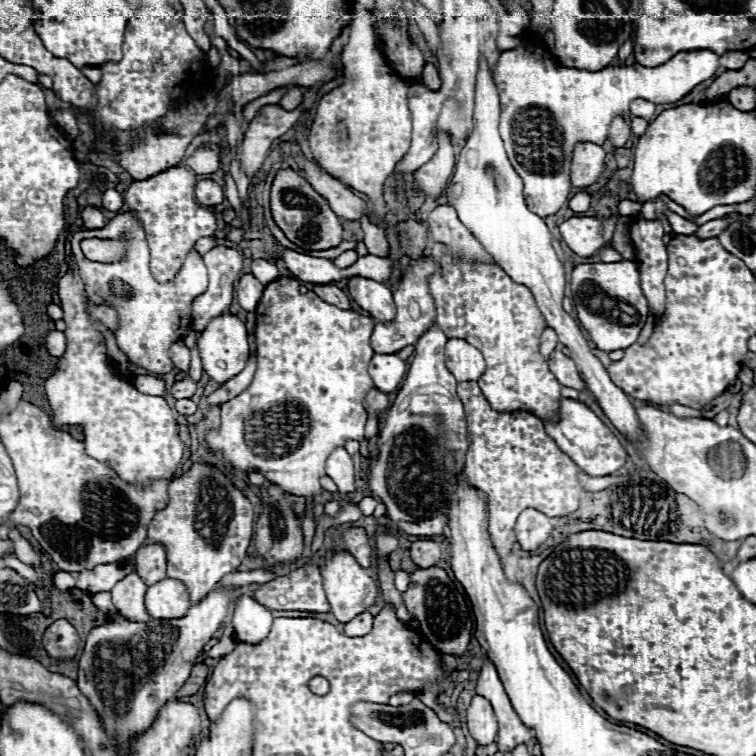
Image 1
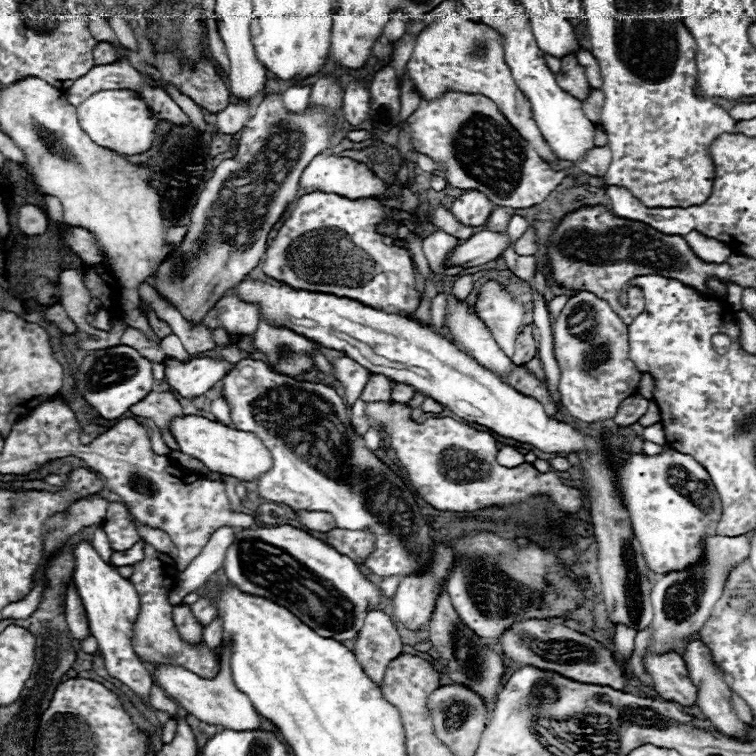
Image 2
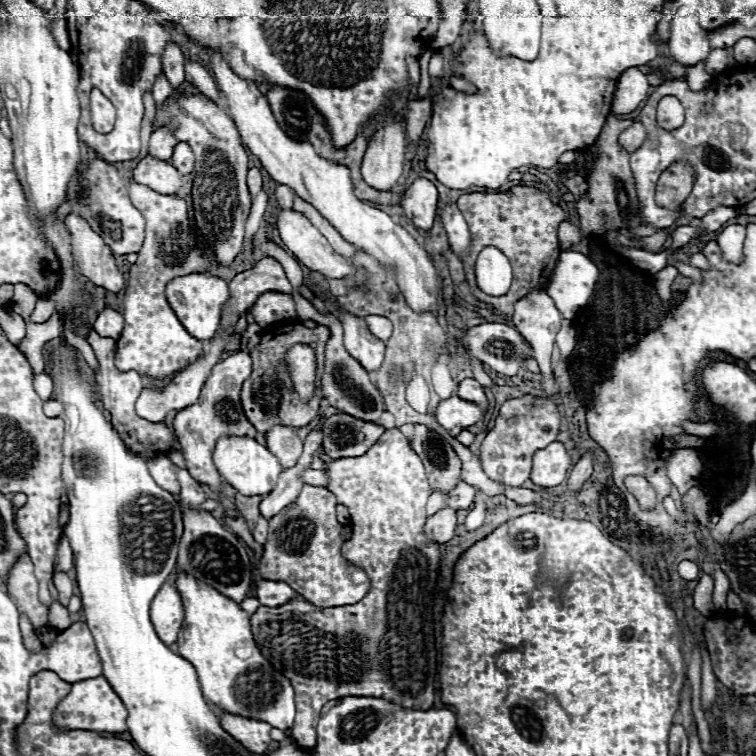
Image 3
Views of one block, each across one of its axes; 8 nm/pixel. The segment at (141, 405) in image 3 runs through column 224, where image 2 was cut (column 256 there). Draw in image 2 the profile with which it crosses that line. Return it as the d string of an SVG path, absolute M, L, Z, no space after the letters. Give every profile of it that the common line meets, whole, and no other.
M262 318L254 334L254 344L266 354L268 364L280 374L302 376L304 370L312 368L308 354L316 348L316 344L290 328L272 326Z

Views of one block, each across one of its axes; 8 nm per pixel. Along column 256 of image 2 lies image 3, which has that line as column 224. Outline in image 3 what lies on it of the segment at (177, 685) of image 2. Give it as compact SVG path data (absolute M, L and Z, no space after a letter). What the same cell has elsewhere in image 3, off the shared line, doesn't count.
M222 714L222 726L224 730L238 740L248 752L252 754L266 754L270 748L270 724L258 722L258 720L248 720L236 714Z

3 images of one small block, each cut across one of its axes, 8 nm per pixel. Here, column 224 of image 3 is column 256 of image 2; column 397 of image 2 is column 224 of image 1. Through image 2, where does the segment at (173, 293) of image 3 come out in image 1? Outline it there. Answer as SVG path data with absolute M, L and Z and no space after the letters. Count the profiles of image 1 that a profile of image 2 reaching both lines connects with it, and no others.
M222 314L222 316L210 320L208 326L200 332L198 350L200 350L204 372L214 382L222 384L222 382L234 378L246 366L246 360L248 360L248 354L250 354L248 352L248 332L246 332L244 322L238 316L232 316L232 314Z

